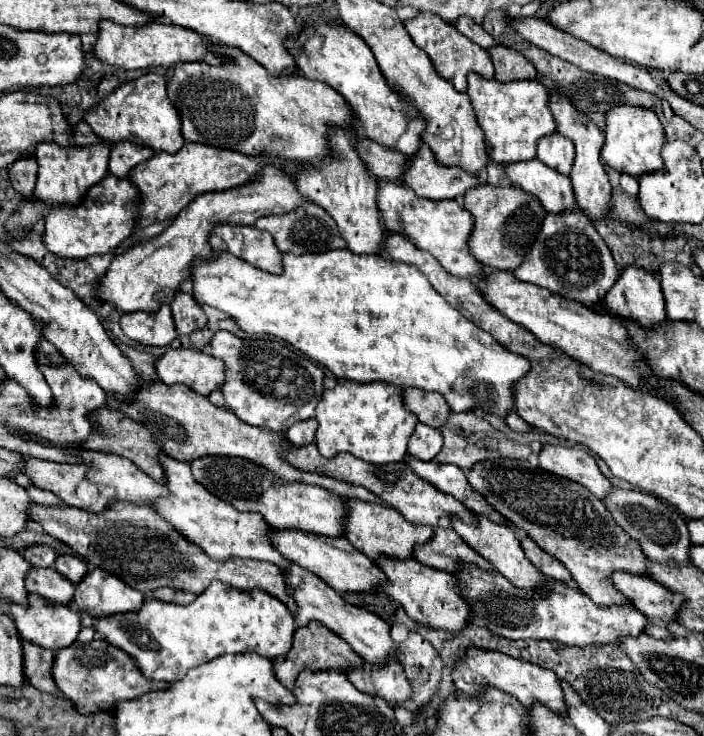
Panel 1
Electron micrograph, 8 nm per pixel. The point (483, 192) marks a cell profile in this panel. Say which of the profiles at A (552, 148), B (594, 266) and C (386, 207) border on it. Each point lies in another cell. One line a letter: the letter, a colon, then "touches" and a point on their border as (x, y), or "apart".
A: apart
B: touches (532, 243)
C: touches (470, 237)

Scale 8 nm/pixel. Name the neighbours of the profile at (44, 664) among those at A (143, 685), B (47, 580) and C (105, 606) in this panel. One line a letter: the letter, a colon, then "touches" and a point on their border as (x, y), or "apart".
A: touches (52, 675)
B: apart
C: apart

